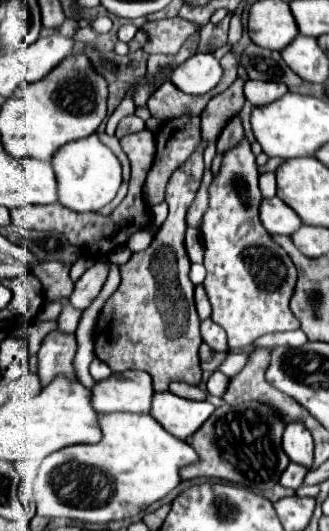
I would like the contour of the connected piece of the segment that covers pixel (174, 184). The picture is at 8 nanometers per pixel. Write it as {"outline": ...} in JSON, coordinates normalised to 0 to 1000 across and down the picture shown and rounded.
{"outline":[[[720,147],[684,173],[660,177],[629,203],[611,215],[611,271],[599,279],[599,286],[587,286],[587,294],[574,294],[574,301],[562,301],[562,309],[550,309],[550,316],[538,316],[526,324],[526,331],[514,335],[508,347],[508,369],[502,380],[514,384],[514,407],[495,418],[495,426],[477,433],[465,460],[435,471],[435,475],[410,475],[386,497],[362,501],[368,508],[368,535],[362,542],[331,557],[331,565],[319,569],[319,576],[301,588],[295,599],[295,614],[283,625],[283,644],[289,644],[289,670],[301,678],[313,678],[343,701],[380,701],[380,697],[435,697],[465,712],[465,731],[477,738],[502,738],[508,727],[532,716],[532,719],[568,719],[568,723],[605,723],[617,712],[611,689],[605,689],[605,652],[611,652],[611,629],[605,629],[605,595],[593,584],[593,569],[587,569],[587,535],[574,527],[574,486],[562,475],[562,433],[568,433],[568,418],[562,418],[562,403],[605,358],[611,335],[617,335],[617,282],[635,267],[660,267],[660,256],[672,252],[672,241],[684,241],[684,226],[696,226],[696,218],[720,218],[745,181],[739,181],[739,158],[745,151]]]}

